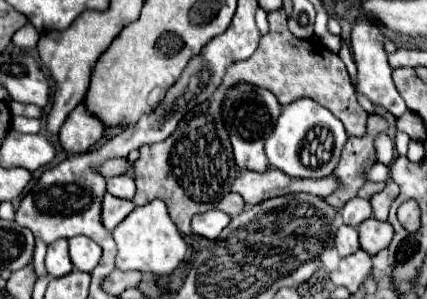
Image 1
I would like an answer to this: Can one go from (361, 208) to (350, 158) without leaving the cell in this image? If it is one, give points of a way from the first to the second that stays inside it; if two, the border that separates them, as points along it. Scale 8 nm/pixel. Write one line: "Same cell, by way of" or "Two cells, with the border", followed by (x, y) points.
Two cells, with the border (340, 210), (343, 208), (343, 205), (347, 203), (347, 201), (350, 201), (351, 199), (353, 199), (353, 197), (357, 196)

